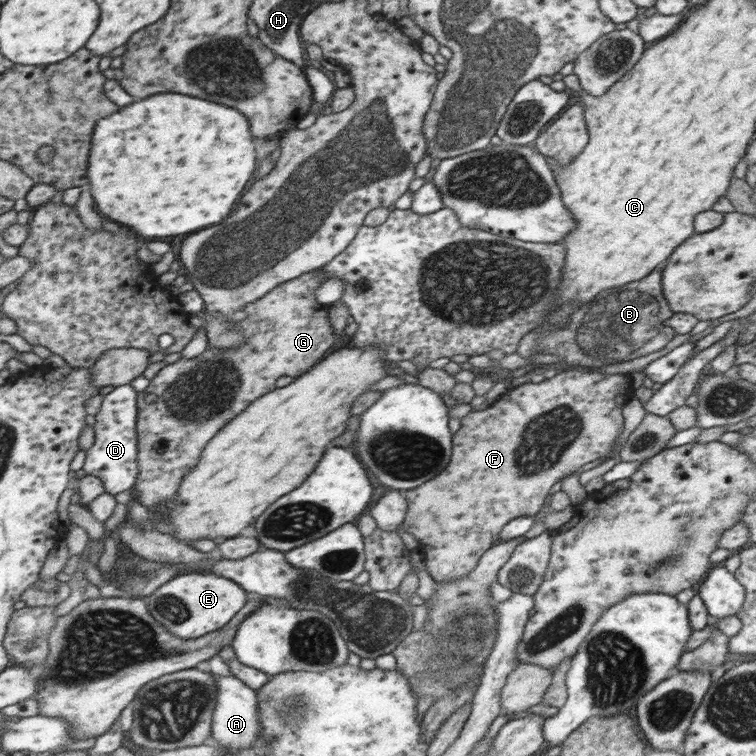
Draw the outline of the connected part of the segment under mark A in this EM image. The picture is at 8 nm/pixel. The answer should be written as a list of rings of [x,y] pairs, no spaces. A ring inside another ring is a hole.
[[[215,675],[219,692],[214,712],[214,734],[211,742],[230,748],[251,748],[259,739],[261,723],[258,721],[258,699],[256,691],[235,675]]]

